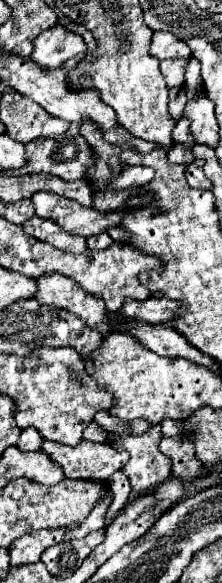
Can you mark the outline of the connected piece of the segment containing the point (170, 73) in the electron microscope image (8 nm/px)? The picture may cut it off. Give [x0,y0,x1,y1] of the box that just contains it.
[160,59,188,87]

